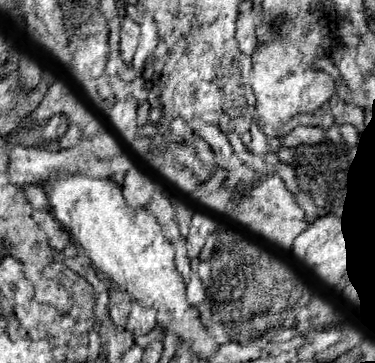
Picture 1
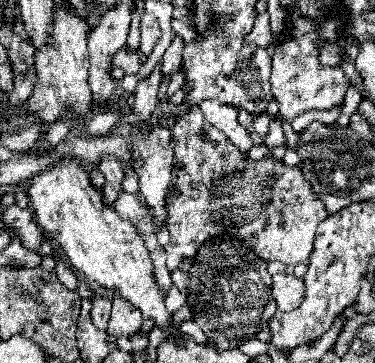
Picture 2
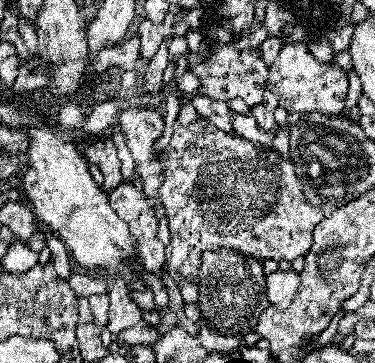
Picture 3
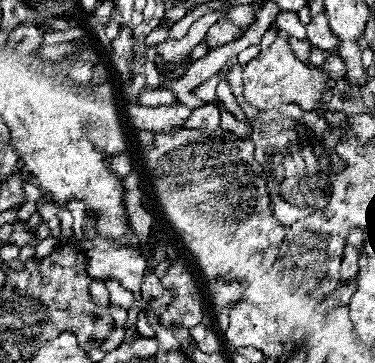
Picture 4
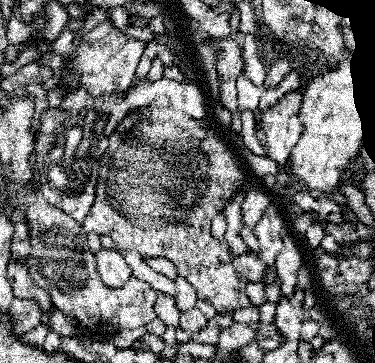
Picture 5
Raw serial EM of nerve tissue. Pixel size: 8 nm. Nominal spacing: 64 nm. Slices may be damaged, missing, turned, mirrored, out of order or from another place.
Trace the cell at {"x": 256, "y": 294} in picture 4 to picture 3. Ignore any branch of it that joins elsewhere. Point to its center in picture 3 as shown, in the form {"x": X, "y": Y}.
{"x": 283, "y": 286}

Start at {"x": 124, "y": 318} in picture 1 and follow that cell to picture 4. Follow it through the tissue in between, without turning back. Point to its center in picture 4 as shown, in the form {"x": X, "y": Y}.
{"x": 121, "y": 297}

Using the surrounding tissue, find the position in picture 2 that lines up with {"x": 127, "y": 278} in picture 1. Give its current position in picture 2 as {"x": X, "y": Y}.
{"x": 108, "y": 285}

